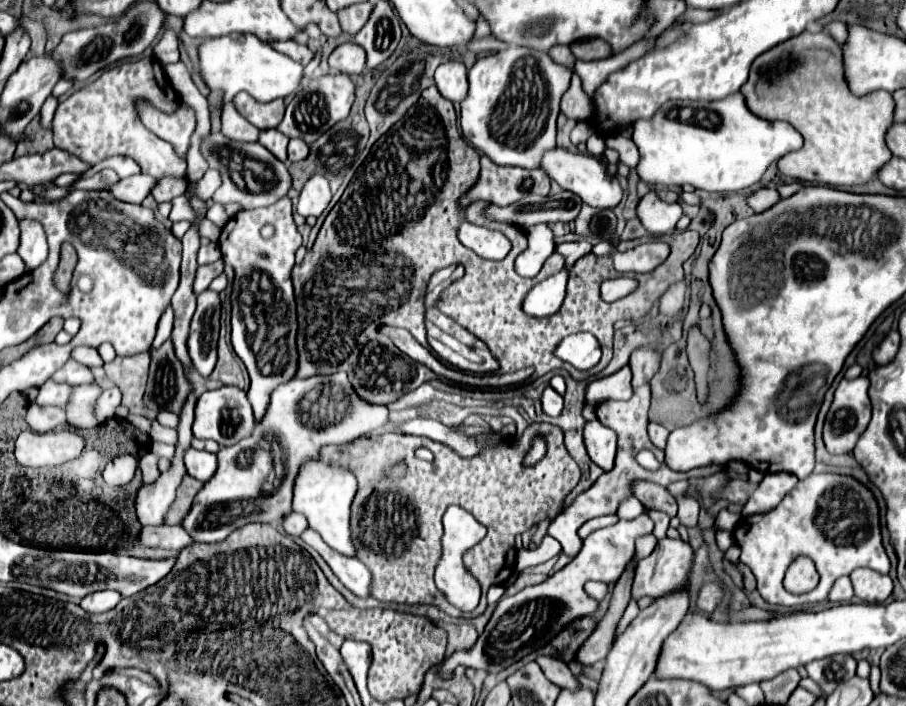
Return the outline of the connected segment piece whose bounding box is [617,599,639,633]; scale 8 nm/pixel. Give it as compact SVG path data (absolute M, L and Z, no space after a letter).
M631 599L629 605L627 605L627 609L625 609L625 613L623 613L623 617L621 617L621 621L619 621L619 625L617 625L617 633L625 631L625 627L637 617L637 613L639 613L639 607L637 607L637 603Z

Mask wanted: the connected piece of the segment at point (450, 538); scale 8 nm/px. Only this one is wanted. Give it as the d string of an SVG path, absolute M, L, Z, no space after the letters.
M451 505L443 517L443 565L441 569L453 565L453 561L461 561L463 553L475 547L487 533L487 529L465 509Z

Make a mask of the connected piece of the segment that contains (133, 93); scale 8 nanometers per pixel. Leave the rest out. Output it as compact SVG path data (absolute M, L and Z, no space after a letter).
M143 57L135 63L123 63L117 65L109 71L105 71L97 81L77 89L69 99L61 101L53 119L53 139L55 139L55 147L65 149L69 153L75 153L79 159L95 165L99 161L103 161L105 157L111 155L127 155L131 159L137 161L137 165L141 167L141 173L151 175L155 179L163 177L163 175L185 175L187 163L183 159L177 157L177 153L173 151L173 145L159 139L157 135L153 135L149 129L145 129L145 125L141 125L141 121L135 117L135 101L137 99L145 99L149 103L153 103L159 111L165 113L173 113L179 107L179 95L175 93L175 89L171 87L161 63L155 57Z

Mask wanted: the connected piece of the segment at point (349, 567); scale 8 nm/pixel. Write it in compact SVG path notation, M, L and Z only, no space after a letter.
M307 529L301 539L305 543L309 543L311 547L315 547L317 553L321 553L321 557L327 561L327 565L331 567L331 571L337 575L337 579L349 589L353 591L357 597L371 597L371 573L369 569L355 557L345 557L337 551L333 551L329 545L325 545L319 537L319 533L315 533L313 529Z

